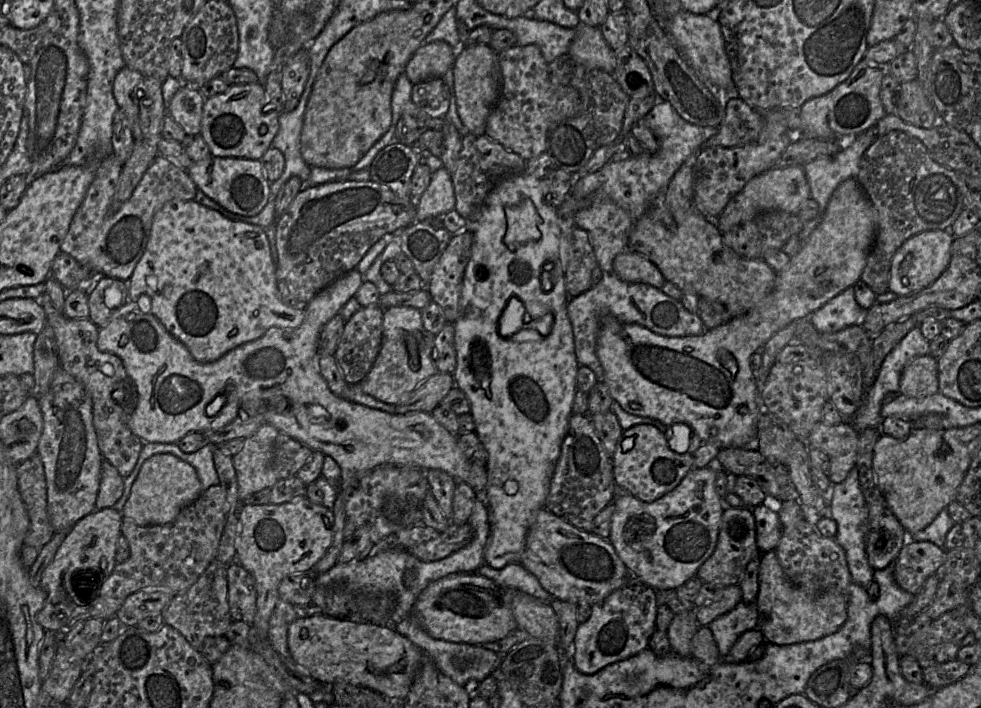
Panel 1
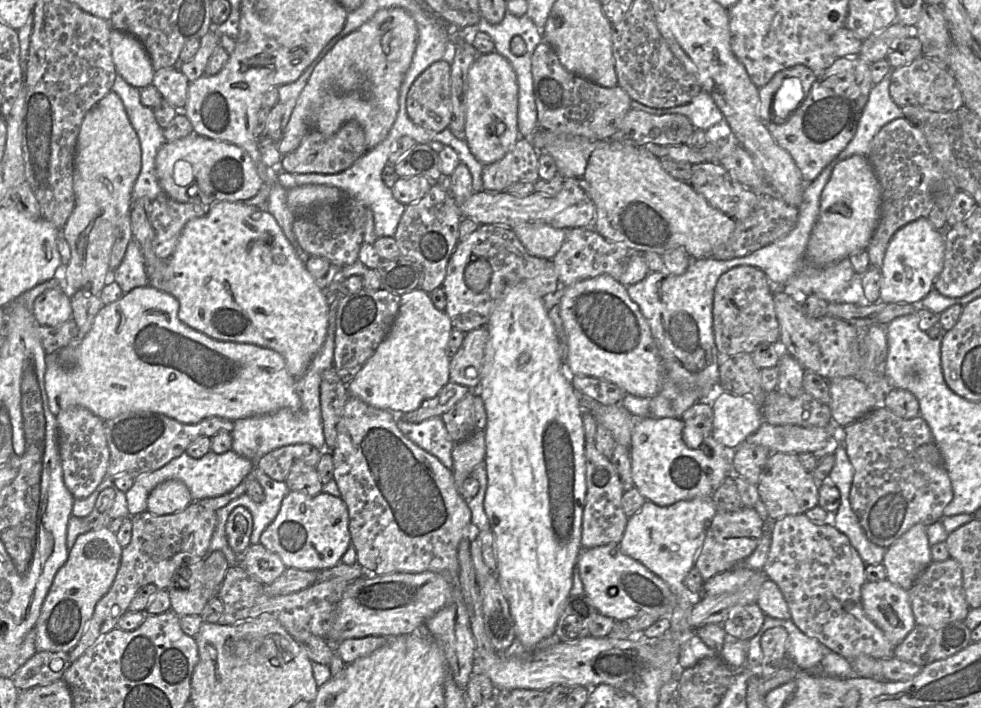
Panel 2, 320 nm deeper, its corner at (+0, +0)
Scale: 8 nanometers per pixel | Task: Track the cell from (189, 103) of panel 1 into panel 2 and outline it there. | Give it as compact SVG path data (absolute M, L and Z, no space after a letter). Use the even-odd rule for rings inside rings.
M174 67L162 68L154 72L152 85L170 105L182 111L187 102L189 81Z

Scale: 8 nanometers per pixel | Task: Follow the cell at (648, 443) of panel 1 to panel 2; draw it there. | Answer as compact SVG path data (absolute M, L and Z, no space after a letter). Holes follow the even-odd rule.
M678 418L635 419L629 446L633 484L647 501L660 507L711 496L727 476L733 475L735 449L719 444L710 433L701 435L699 448L689 448L683 439L684 427L684 422Z

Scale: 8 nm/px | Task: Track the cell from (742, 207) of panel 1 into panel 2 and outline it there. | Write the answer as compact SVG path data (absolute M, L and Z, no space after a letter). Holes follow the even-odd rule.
M859 57L837 58L784 123L765 124L776 144L792 157L805 184L814 181L853 138L873 86L870 65Z

